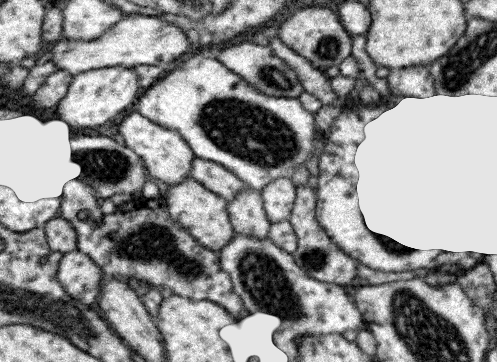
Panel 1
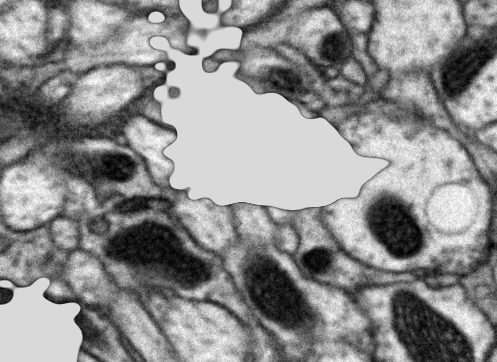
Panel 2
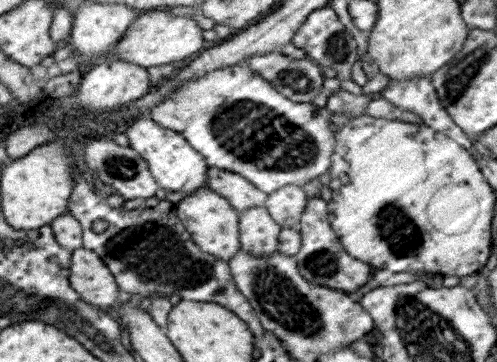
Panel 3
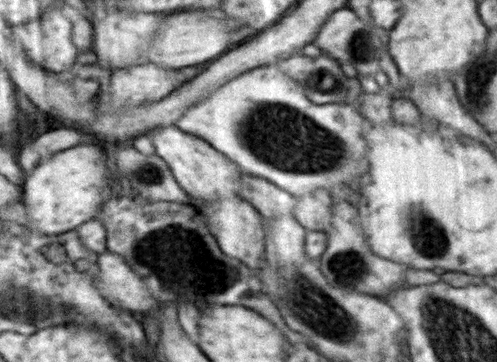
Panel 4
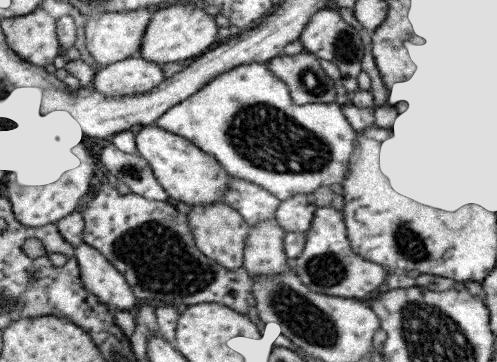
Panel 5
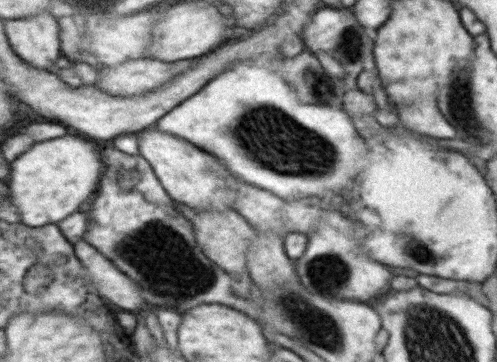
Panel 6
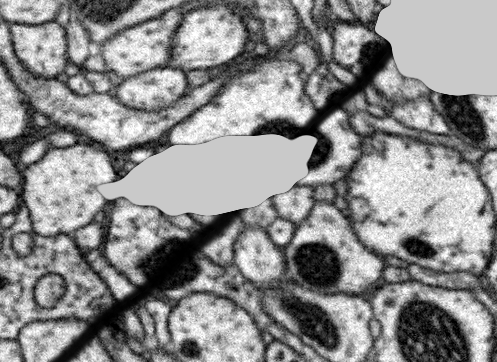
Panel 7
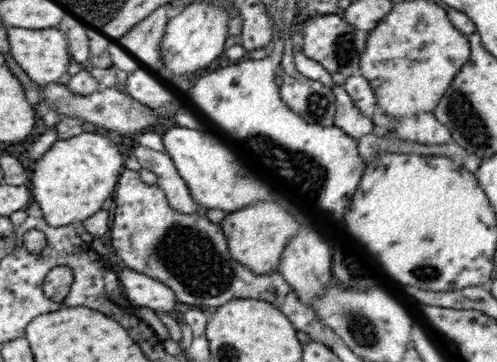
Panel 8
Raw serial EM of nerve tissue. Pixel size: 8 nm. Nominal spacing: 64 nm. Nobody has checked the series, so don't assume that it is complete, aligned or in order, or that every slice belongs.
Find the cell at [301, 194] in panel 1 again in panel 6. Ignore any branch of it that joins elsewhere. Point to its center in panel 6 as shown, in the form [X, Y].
[335, 266]

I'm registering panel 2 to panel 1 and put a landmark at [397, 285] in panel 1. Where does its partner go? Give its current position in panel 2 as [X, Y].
[397, 285]

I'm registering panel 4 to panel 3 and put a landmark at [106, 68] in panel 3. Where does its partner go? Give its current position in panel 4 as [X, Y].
[125, 73]

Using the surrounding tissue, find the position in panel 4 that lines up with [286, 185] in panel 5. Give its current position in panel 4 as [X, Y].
[308, 186]

